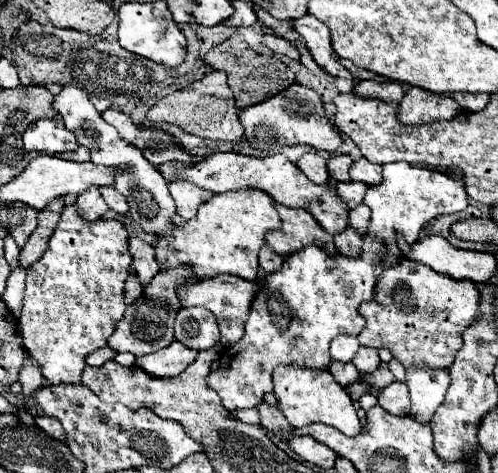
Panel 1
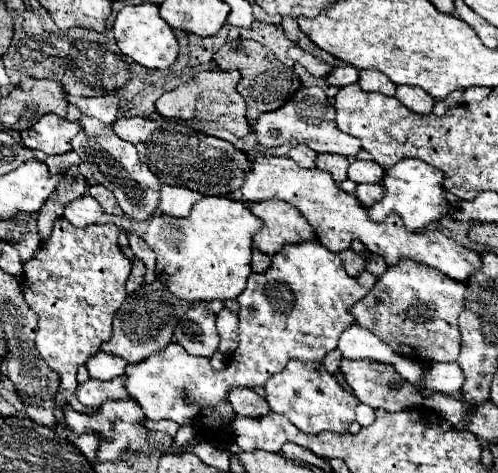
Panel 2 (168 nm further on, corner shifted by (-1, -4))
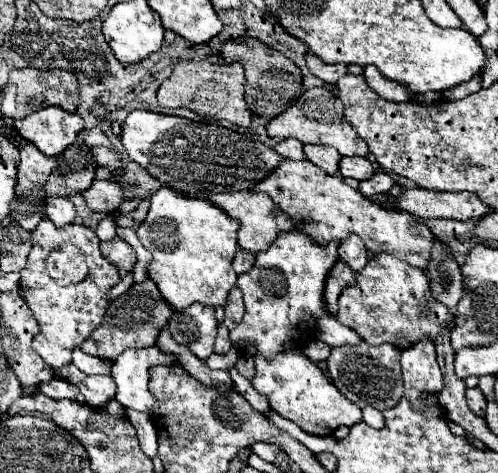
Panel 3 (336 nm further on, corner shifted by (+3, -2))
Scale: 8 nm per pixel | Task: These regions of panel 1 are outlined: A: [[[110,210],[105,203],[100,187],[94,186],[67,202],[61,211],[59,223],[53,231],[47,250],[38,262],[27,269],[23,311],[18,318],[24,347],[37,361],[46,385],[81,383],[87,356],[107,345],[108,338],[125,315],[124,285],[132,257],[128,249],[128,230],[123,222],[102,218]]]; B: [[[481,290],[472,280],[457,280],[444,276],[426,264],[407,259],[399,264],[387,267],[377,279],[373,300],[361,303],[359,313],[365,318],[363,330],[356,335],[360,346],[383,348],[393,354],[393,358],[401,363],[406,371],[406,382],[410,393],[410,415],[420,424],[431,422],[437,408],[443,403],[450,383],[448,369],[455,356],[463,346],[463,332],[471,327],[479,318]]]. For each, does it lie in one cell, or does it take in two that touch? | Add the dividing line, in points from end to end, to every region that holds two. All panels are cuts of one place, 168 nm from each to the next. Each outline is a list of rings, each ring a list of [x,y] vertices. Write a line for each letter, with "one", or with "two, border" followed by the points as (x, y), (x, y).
A: two, border (72, 200), (78, 213), (85, 219), (93, 220), (101, 217)
B: two, border (447, 369), (412, 366), (407, 370)

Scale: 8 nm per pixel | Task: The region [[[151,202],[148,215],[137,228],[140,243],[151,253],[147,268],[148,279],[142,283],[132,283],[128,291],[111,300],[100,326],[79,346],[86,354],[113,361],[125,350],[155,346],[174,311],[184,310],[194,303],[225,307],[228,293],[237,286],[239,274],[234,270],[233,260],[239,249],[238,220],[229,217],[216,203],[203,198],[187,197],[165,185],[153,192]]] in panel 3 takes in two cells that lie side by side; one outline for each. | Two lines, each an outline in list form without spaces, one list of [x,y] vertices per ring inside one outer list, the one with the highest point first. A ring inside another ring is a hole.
[[[165,185],[153,192],[151,202],[148,215],[137,228],[140,243],[151,253],[147,268],[148,278],[155,282],[166,302],[175,311],[184,310],[194,303],[225,307],[228,293],[237,286],[239,275],[234,270],[233,260],[239,249],[237,235],[240,222],[229,217],[216,203],[203,198],[187,197]]]
[[[150,278],[142,283],[132,283],[128,291],[111,300],[100,326],[89,334],[79,348],[91,356],[113,361],[125,350],[155,346],[174,311],[175,309],[166,302],[158,286]]]

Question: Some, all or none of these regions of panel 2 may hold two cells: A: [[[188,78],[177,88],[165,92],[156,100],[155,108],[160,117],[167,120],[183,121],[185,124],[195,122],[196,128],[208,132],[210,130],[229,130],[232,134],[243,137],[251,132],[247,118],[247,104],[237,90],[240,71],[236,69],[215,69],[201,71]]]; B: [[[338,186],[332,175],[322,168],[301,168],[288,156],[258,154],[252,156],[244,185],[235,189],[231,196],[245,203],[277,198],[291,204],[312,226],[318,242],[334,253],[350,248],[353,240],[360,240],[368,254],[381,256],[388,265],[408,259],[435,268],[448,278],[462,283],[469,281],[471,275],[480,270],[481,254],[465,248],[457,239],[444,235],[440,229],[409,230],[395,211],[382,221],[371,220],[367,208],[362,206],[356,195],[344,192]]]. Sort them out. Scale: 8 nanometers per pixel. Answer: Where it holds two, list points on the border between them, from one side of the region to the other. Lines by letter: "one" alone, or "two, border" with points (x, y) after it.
A: one
B: one

